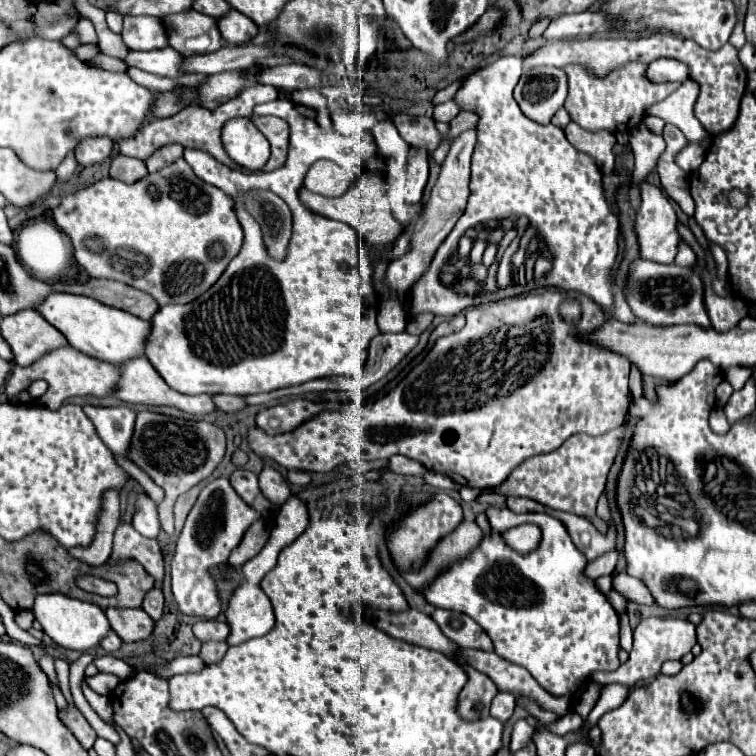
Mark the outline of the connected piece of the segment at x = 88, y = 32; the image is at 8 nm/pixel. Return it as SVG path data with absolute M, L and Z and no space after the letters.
M82 17L82 19L74 25L72 33L78 35L78 39L80 39L82 45L98 45L98 37L96 37L96 31L94 31L94 25L92 25L90 19L84 19L84 17Z

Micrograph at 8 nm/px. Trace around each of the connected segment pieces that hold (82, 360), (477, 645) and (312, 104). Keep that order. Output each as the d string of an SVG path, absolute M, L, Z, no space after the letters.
M64 345L58 349L52 349L48 353L44 353L38 361L34 361L30 367L12 367L12 373L6 381L6 393L8 397L16 397L20 391L24 391L32 381L36 379L44 379L48 383L48 391L40 397L40 405L48 407L48 409L58 409L62 405L64 399L68 397L76 397L76 395L96 395L96 397L106 397L112 393L112 387L118 381L118 367L94 357L88 357L84 353L80 353L78 349Z
M436 609L430 615L438 627L454 641L458 647L472 647L472 649L482 649L482 651L494 651L490 637L486 631L468 615L458 613L458 611L446 611L446 609Z
M315 88L300 89L292 93L292 101L311 109L318 109L326 105L326 99Z

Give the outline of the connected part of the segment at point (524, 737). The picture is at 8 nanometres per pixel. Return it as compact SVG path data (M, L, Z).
M522 719L522 721L516 721L514 727L512 727L510 751L518 751L518 749L522 749L528 741L532 741L532 733L534 733L534 727L530 727L524 719Z

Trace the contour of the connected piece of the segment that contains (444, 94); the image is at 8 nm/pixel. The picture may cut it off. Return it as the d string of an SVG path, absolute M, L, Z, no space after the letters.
M461 79L460 81L454 82L448 85L446 88L439 90L433 98L434 105L437 105L438 103L443 103L448 99L452 99L463 81L464 79Z

